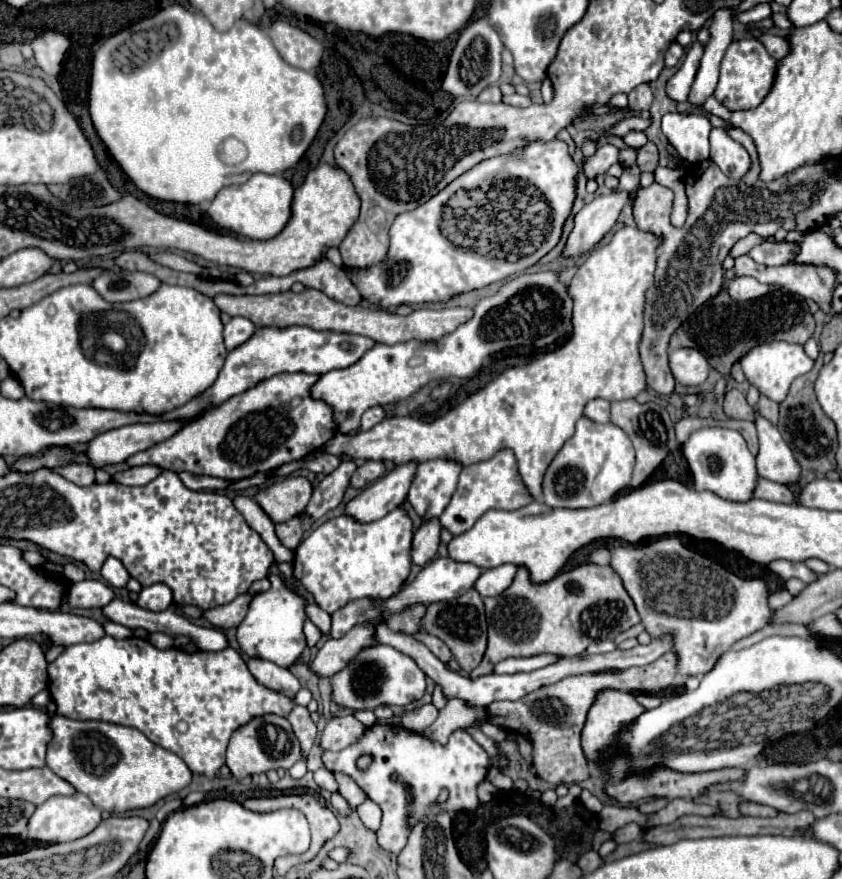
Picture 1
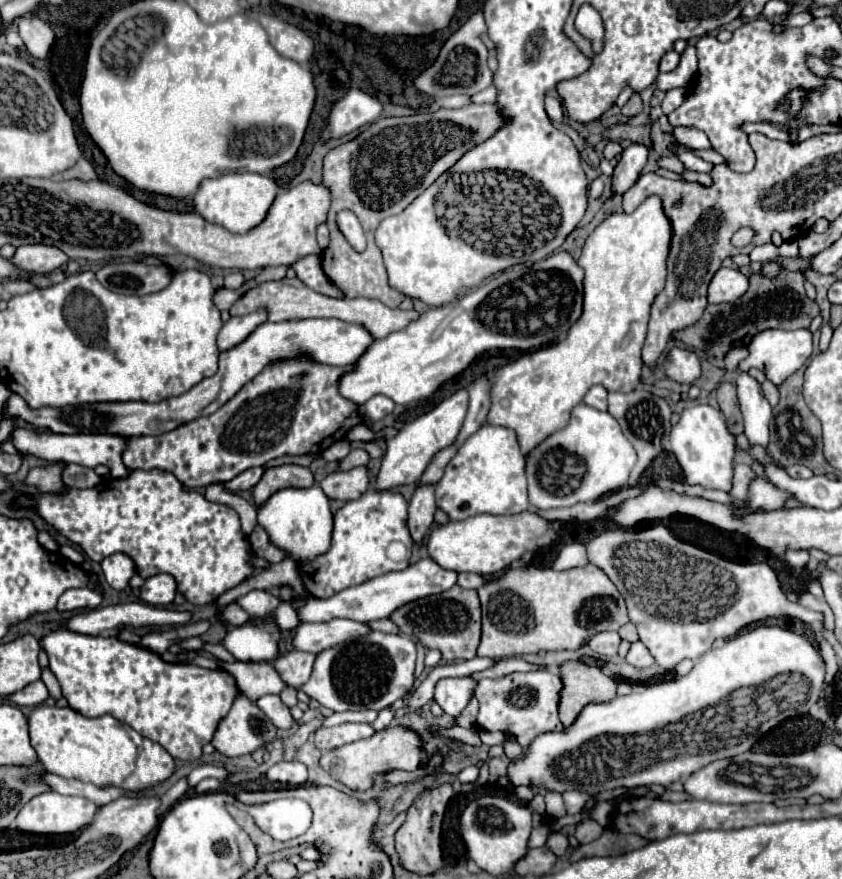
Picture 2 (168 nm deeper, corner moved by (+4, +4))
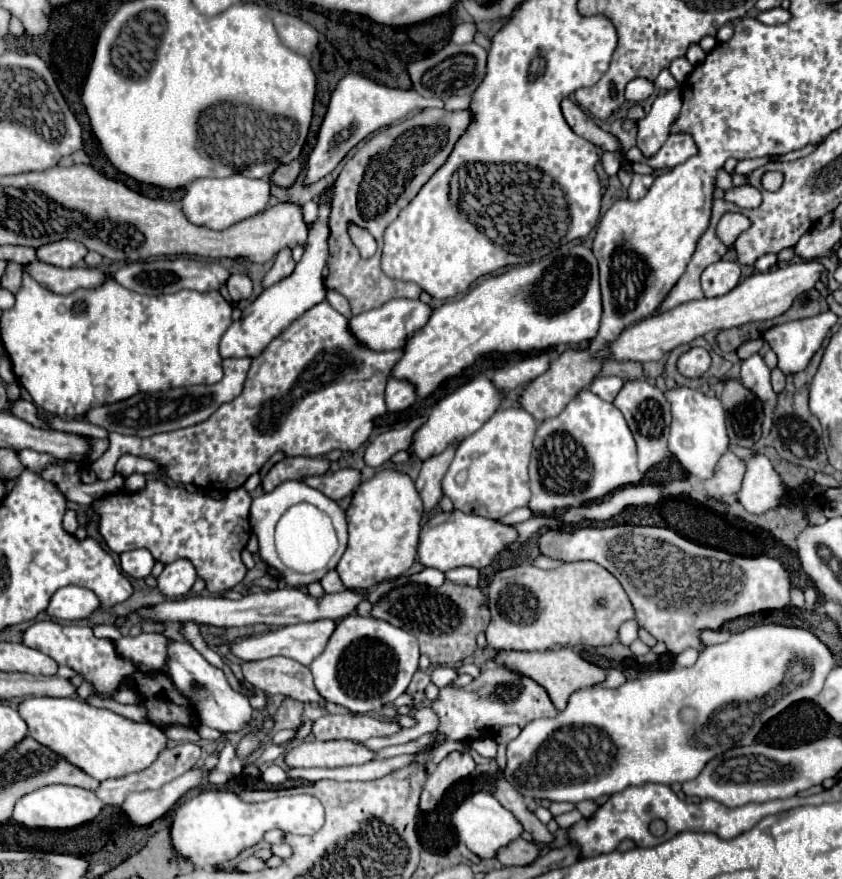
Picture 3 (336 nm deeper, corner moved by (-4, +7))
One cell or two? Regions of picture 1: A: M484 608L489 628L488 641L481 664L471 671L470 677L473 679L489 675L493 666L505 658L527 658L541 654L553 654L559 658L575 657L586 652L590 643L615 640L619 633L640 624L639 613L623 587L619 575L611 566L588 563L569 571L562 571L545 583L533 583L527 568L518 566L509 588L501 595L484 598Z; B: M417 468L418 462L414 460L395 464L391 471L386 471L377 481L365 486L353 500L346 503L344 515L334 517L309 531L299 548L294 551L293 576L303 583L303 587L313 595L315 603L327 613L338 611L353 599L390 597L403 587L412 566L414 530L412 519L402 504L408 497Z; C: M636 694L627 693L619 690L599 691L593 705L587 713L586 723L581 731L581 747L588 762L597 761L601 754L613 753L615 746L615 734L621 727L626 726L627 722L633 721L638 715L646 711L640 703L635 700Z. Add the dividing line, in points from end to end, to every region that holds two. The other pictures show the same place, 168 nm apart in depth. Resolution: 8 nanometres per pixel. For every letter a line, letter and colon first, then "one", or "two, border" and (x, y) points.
A: one
B: two, border (401, 506), (396, 506), (383, 516), (368, 522), (361, 522), (349, 514), (344, 514)
C: one

